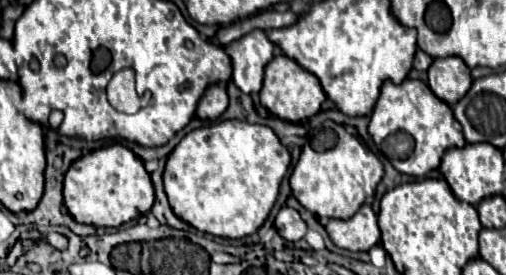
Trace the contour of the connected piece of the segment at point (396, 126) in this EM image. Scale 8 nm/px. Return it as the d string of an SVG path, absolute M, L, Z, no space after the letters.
M411 78L403 80L401 84L391 80L383 82L381 96L371 114L369 134L391 164L409 176L425 176L439 166L445 150L463 148L467 144L451 106L435 98L425 82Z

